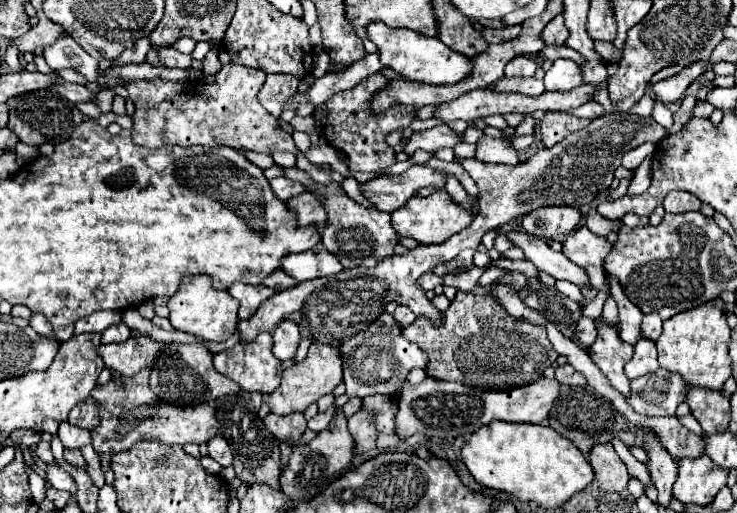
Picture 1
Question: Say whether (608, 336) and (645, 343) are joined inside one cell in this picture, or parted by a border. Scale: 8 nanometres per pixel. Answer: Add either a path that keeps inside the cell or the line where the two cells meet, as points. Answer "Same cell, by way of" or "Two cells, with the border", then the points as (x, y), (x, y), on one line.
Two cells, with the border (631, 380), (625, 374), (624, 367), (625, 364), (627, 364), (627, 362), (629, 362), (629, 360), (631, 360), (631, 358), (633, 357), (634, 345)

